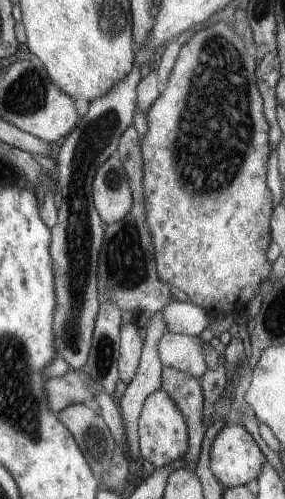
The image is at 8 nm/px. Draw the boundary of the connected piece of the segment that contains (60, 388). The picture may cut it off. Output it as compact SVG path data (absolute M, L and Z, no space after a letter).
M73 368L60 377L46 378L44 381L44 395L48 401L48 409L54 414L72 404L91 406L94 391L97 389L88 375L79 377L79 372Z

